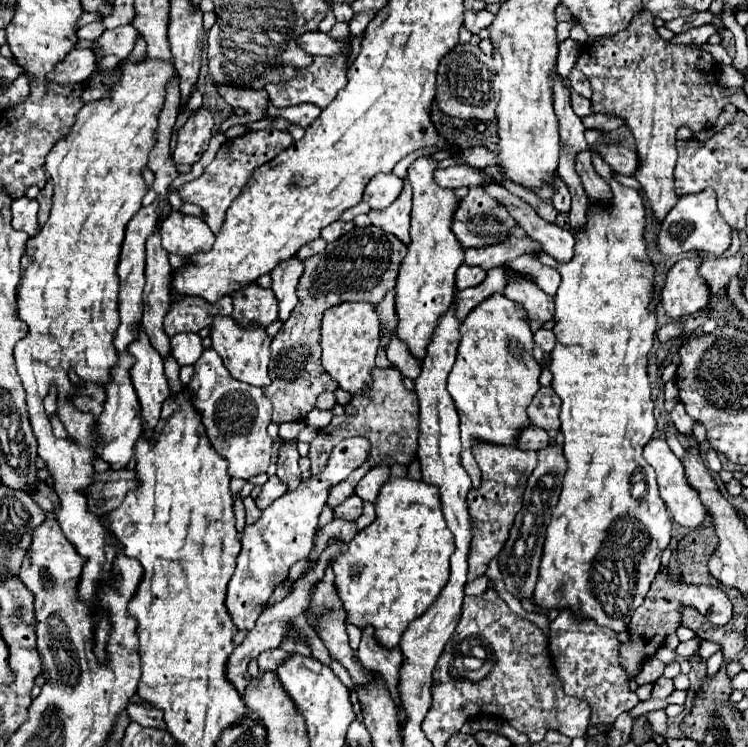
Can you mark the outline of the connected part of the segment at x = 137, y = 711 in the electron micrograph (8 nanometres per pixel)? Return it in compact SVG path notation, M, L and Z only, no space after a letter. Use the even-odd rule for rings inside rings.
M130 703L128 705L128 717L144 727L158 727L162 729L164 725L160 725L160 711L154 709L152 705L140 705L140 703Z

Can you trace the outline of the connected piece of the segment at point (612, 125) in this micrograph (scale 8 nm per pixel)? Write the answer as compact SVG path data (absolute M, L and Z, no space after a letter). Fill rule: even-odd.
M594 113L594 115L588 115L588 117L584 117L582 119L582 123L584 123L584 127L586 129L598 129L598 131L614 131L614 129L618 129L624 121L620 119L620 117L616 117L616 115L602 115L602 113Z

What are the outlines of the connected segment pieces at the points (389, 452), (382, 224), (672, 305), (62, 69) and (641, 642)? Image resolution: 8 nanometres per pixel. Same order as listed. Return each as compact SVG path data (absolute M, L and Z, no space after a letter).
M374 367L372 369L372 385L364 389L364 393L354 393L350 403L344 405L346 413L342 417L334 417L328 427L316 433L310 441L308 459L312 461L312 475L320 475L326 465L334 445L346 437L366 437L366 439L384 439L384 463L402 463L408 465L416 455L418 445L418 399L412 391L408 391L402 383L402 375L396 373L394 367Z
M404 179L404 187L402 187L402 193L398 195L398 199L382 211L372 209L368 213L368 217L370 217L372 225L396 235L400 241L404 241L408 245L408 241L410 241L410 237L408 237L410 211L412 211L412 185L408 183L408 179Z
M684 257L668 269L664 289L660 293L666 317L676 321L706 307L710 293L704 281L700 281L698 263L700 261L696 257Z
M72 49L64 61L56 63L56 71L48 75L48 83L56 81L58 85L82 83L86 81L96 67L96 57L90 49Z
M666 571L660 573L654 579L644 603L634 611L632 621L628 625L632 645L628 645L628 647L622 645L622 649L620 649L622 651L620 661L624 661L624 669L628 669L628 677L638 675L640 665L644 665L644 661L648 661L656 653L656 649L664 643L666 635L670 635L678 629L678 625L680 625L680 613L678 613L680 605L696 607L702 615L708 617L708 621L712 621L714 625L718 626L726 625L732 617L732 603L722 589L708 587L708 585L688 585L688 583L670 579L670 575Z

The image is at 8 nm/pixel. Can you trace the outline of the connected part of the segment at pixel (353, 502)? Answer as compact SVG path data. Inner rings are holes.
M358 495L348 497L348 501L344 501L338 507L334 507L334 517L336 519L356 521L360 515L362 515L362 499Z

